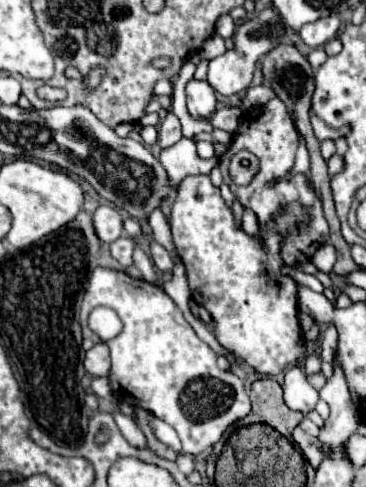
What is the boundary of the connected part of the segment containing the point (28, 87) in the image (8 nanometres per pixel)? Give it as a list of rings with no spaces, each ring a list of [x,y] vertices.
[[[18,78],[20,80],[20,84],[22,84],[22,94],[30,100],[30,104],[34,106],[34,108],[40,108],[40,100],[38,100],[38,96],[36,96],[36,88],[40,86],[40,82],[38,80],[26,80],[26,78]]]

